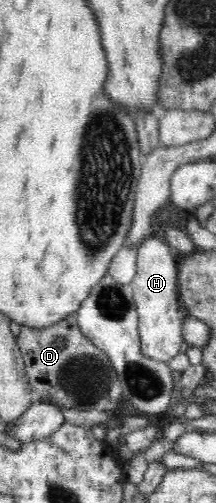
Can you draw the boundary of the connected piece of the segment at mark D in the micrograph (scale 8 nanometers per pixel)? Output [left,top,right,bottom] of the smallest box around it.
[16,314,121,411]

